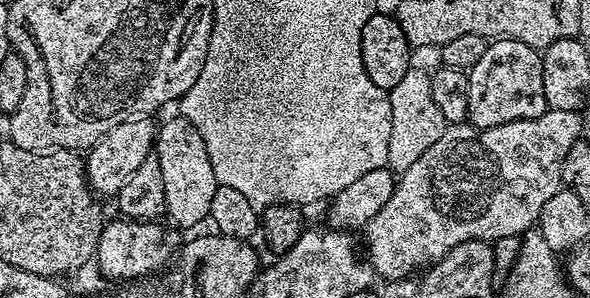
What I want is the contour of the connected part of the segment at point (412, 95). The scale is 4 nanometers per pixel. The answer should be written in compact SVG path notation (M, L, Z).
M410 68L406 76L402 76L401 82L388 91L392 123L387 169L393 172L410 168L410 164L414 164L414 160L418 160L418 156L430 148L430 144L438 144L446 129L442 112L438 112L438 104L434 104L434 96L430 92L430 77L416 69Z

